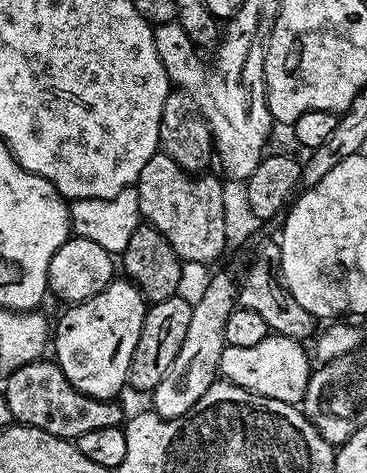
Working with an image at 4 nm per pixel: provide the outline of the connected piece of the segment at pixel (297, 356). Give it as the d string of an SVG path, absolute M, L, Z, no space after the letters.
M275 332L268 333L258 344L250 344L250 348L225 345L219 377L270 400L282 400L291 406L303 403L306 384L314 369L313 359L309 351L308 354L304 351L304 346L303 341Z

